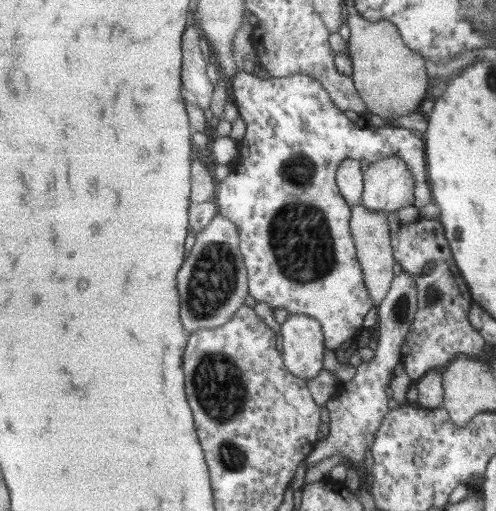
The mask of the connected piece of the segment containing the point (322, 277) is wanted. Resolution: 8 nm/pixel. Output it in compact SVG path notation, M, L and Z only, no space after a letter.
M240 70L231 85L231 98L246 124L246 133L242 140L237 141L239 155L234 161L235 168L216 184L215 202L218 213L238 227L250 295L257 302L267 303L270 308L315 318L324 346L335 351L344 341L357 338L361 323L373 305L367 288L363 286L363 272L349 231L350 206L344 202L334 180L337 166L347 158L371 162L396 155L414 179L414 206L423 207L432 202L425 184L424 141L405 128L351 122L343 111L335 107L321 84L307 74L260 79Z

